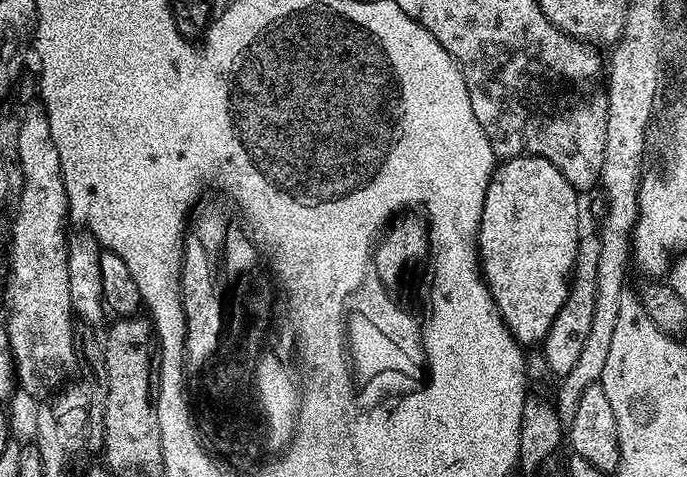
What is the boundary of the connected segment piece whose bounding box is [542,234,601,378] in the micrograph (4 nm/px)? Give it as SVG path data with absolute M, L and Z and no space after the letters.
M581 235L578 254L576 255L576 266L572 269L570 277L568 297L562 306L562 310L558 310L550 330L545 334L542 341L542 351L544 361L548 363L548 371L552 374L557 372L557 377L560 378L570 374L570 370L577 365L582 348L586 346L589 337L590 326L594 317L595 294L598 290L598 258L601 257L599 244L599 235Z

